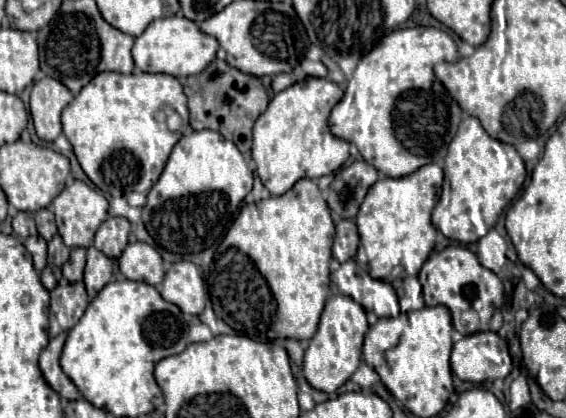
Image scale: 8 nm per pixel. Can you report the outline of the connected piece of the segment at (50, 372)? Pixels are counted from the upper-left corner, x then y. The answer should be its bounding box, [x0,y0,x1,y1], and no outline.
[39,334,81,400]

